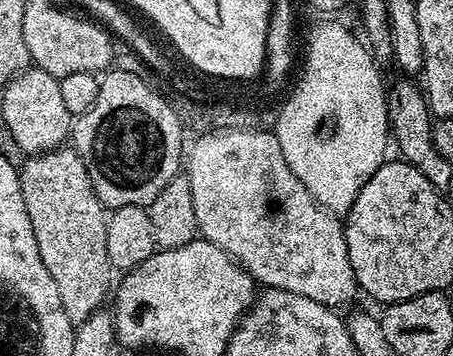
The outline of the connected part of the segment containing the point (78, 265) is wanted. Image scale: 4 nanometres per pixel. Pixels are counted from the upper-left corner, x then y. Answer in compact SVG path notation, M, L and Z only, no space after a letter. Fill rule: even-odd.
M59 147L57 149L49 149L47 153L35 153L27 156L20 166L20 187L24 195L24 207L28 211L28 219L32 219L32 231L36 235L36 247L40 247L40 259L44 263L44 267L48 267L48 275L52 275L52 280L56 282L56 291L60 291L60 303L64 303L64 315L68 315L68 319L75 327L83 325L91 315L99 312L99 310L103 308L102 300L104 300L105 297L107 300L108 294L112 289L112 281L110 285L112 270L108 263L108 231L106 230L108 210L106 206L100 203L100 199L88 179L88 171L84 167L80 155L73 147Z

